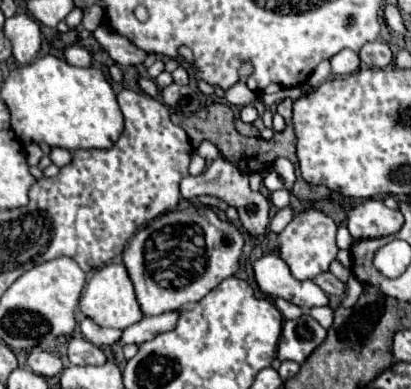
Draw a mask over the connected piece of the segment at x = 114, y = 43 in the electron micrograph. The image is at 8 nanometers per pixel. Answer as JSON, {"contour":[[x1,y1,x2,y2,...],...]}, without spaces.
{"contour":[[100,25,92,35,100,47,122,67,140,65,146,59,146,53,142,49,136,49,126,37,110,31,106,25]]}

